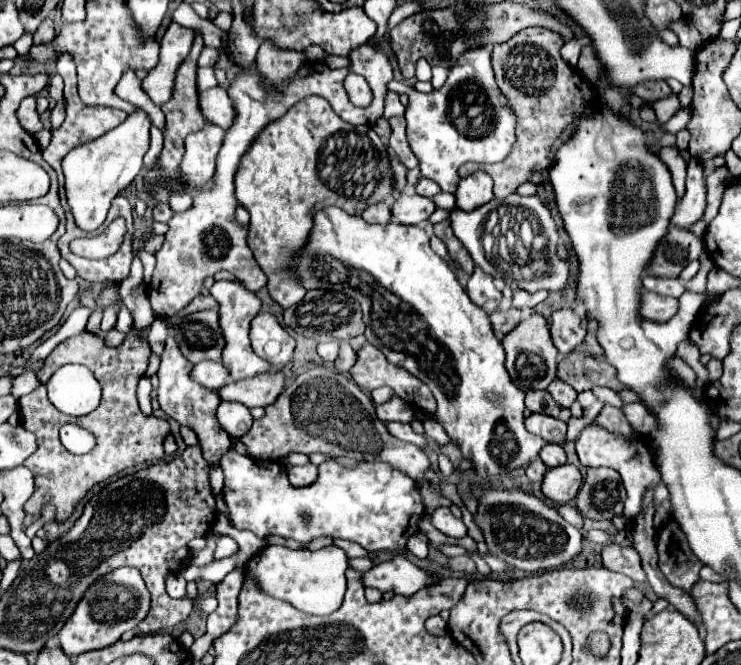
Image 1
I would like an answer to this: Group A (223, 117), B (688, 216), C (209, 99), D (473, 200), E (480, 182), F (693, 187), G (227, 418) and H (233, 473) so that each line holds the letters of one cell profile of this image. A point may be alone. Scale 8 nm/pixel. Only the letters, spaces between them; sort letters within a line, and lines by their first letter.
A C
B F
D E
G
H

